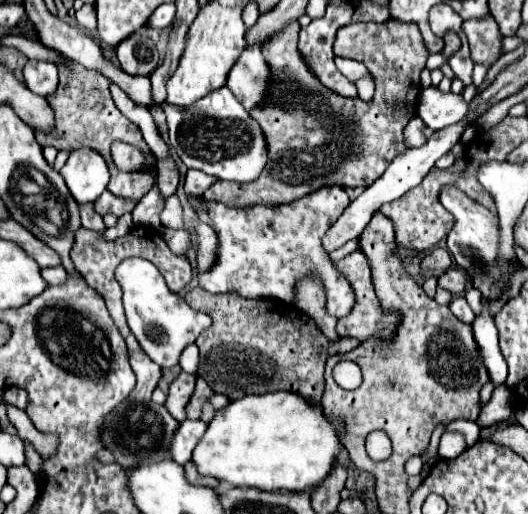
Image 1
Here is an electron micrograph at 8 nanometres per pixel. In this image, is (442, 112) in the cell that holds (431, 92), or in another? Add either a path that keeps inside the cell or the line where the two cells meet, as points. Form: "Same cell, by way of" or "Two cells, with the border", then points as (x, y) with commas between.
Same cell, by way of (436, 102)

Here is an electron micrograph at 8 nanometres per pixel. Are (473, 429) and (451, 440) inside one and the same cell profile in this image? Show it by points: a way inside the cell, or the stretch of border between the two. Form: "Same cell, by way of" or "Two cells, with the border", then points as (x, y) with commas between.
Two cells, with the border (447, 430), (459, 431), (465, 437), (467, 448)

